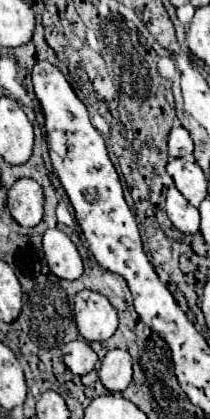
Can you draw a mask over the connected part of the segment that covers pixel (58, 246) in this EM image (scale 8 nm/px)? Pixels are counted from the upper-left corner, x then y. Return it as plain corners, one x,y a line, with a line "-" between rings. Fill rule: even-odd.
48,229
42,239
50,271
60,279
78,279
82,275
82,259
70,237
58,229

